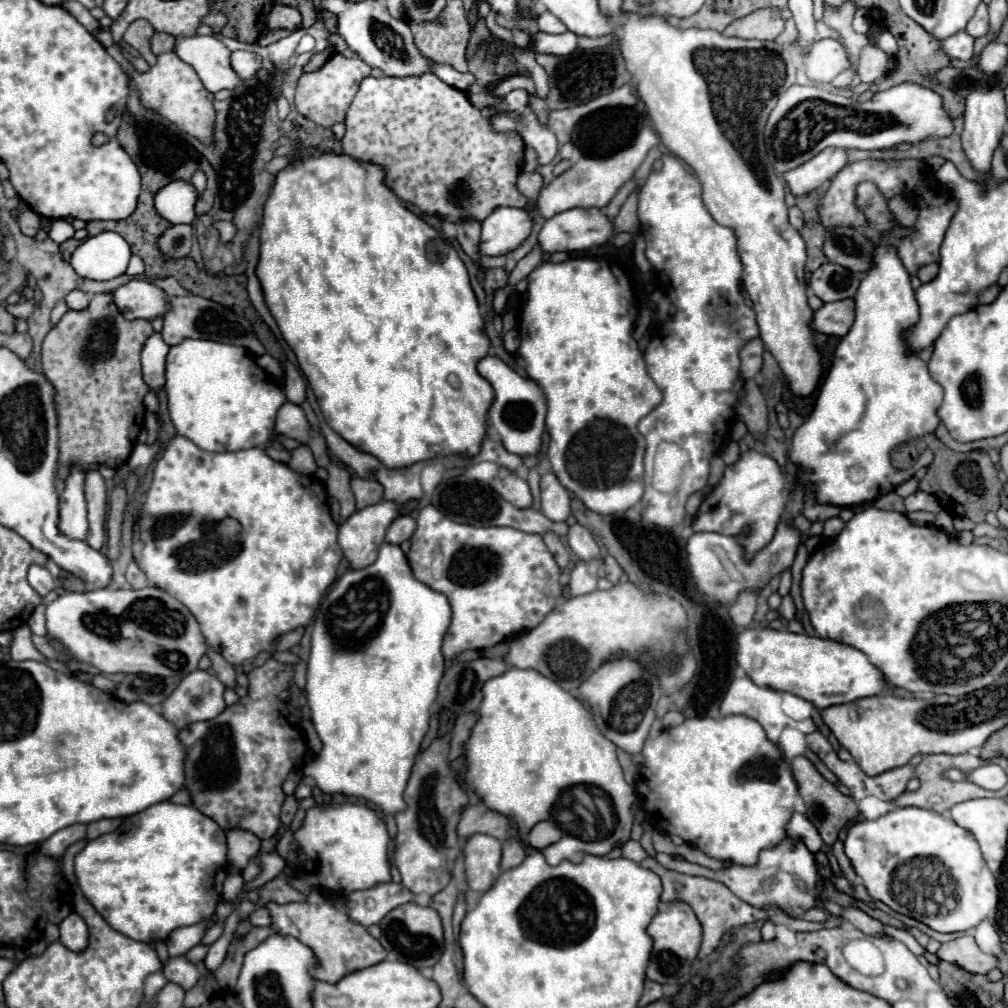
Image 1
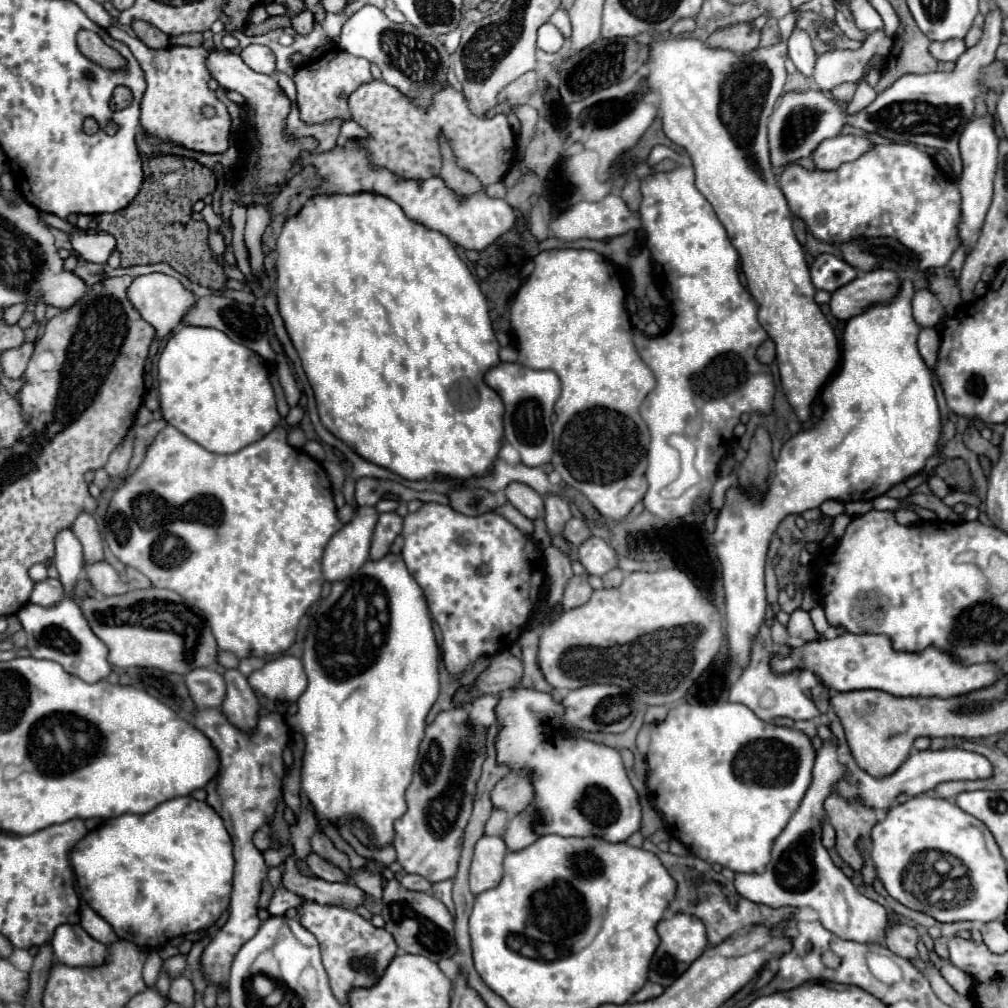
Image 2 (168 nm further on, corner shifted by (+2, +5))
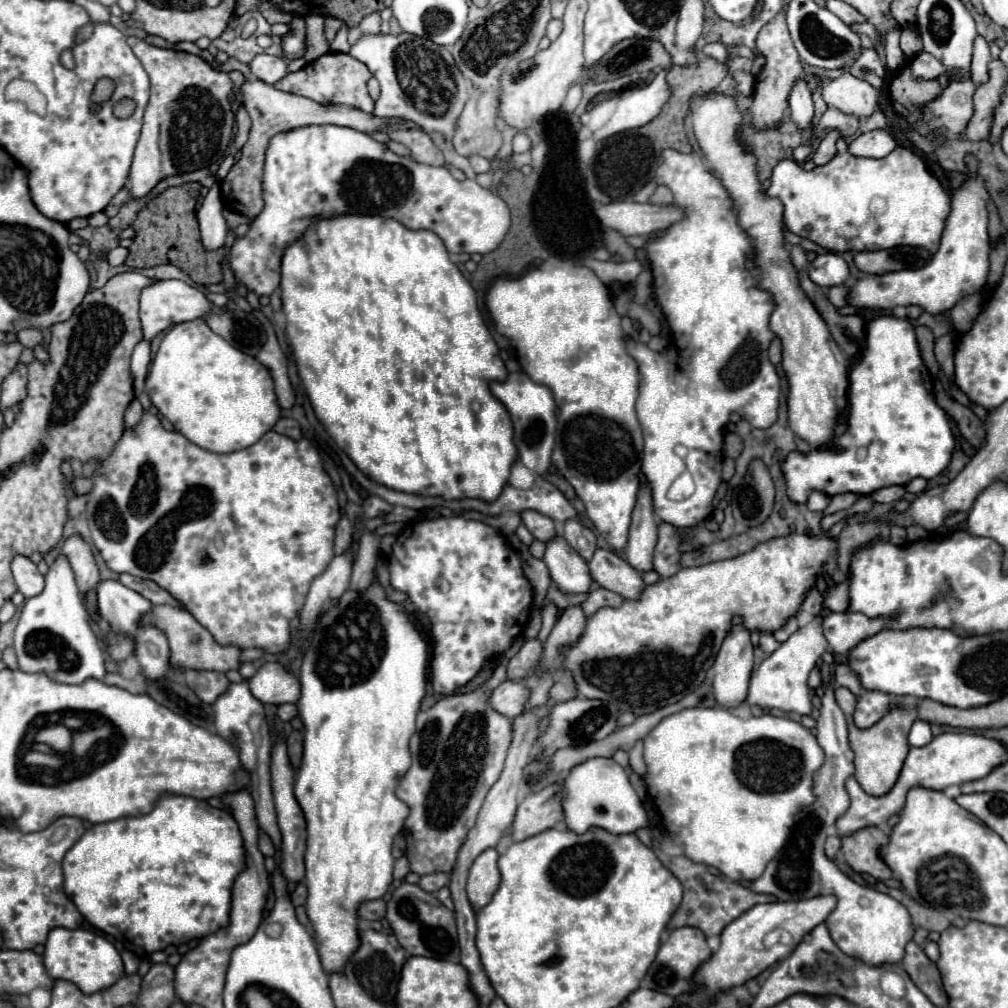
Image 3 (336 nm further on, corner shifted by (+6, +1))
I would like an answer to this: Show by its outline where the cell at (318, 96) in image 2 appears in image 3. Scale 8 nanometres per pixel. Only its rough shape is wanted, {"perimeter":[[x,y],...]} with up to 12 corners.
{"perimeter":[[327,53],[275,87],[321,105],[373,111],[371,71]]}

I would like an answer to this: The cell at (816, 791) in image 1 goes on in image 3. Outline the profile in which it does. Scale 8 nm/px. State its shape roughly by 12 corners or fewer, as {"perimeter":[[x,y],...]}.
{"perimeter":[[865,827],[843,837],[843,853],[857,873],[891,879],[879,861],[887,835]]}

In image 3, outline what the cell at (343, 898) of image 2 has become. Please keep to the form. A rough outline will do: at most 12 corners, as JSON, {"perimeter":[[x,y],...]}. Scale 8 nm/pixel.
{"perimeter":[[367,901],[359,907],[365,921],[385,917],[385,901]]}

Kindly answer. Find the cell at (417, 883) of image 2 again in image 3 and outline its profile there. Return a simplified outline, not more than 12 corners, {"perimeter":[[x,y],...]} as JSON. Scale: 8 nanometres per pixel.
{"perimeter":[[429,873],[421,877],[419,887],[437,893],[451,881],[449,873]]}

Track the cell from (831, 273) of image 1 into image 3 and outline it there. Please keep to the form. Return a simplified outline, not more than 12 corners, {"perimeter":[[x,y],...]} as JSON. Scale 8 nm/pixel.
{"perimeter":[[823,253],[809,277],[821,287],[841,285],[849,267],[841,255]]}

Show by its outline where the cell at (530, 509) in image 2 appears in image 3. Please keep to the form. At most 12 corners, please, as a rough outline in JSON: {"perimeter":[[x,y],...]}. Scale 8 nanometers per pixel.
{"perimeter":[[523,511],[523,525],[535,539],[547,543],[555,539],[555,521],[537,513]]}

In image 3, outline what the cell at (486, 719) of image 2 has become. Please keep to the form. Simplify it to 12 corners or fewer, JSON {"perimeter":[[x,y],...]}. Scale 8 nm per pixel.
{"perimeter":[[505,679],[491,705],[507,717],[523,713],[529,687]]}

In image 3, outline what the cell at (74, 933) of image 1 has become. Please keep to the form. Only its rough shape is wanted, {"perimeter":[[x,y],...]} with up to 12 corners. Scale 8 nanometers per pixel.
{"perimeter":[[57,927],[43,953],[47,973],[85,995],[125,975],[113,943]]}

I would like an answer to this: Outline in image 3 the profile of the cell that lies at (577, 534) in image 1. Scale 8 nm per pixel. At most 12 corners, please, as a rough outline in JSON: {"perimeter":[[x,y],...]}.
{"perimeter":[[597,549],[587,565],[595,583],[639,599],[645,583],[617,553]]}

